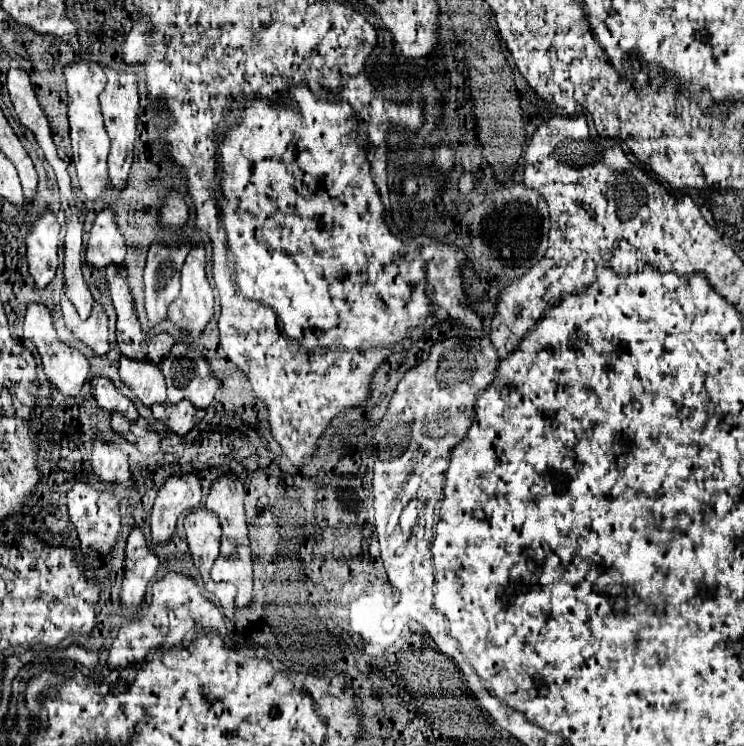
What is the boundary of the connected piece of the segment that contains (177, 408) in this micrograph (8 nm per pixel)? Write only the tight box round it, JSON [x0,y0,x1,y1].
[151,401,205,435]

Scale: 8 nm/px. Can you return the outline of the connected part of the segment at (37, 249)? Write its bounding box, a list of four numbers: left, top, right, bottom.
[25,209,59,287]

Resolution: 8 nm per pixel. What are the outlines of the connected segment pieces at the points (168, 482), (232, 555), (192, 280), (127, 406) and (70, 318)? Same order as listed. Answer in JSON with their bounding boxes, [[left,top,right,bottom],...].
[[151,473,201,543],[205,471,253,607],[169,245,213,337],[91,375,139,421],[61,293,109,355]]

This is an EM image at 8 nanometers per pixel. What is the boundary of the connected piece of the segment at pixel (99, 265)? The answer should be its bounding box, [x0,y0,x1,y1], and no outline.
[85,207,127,271]

